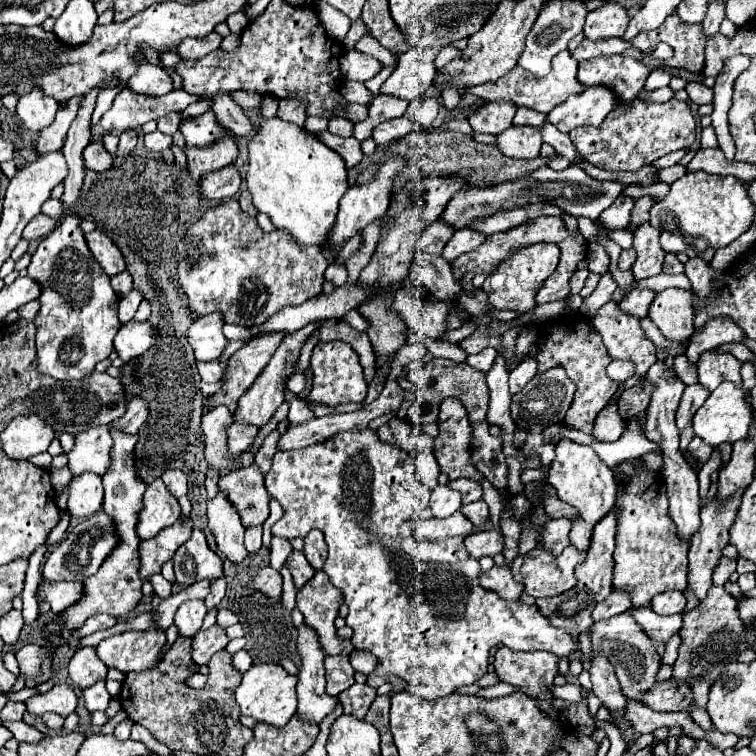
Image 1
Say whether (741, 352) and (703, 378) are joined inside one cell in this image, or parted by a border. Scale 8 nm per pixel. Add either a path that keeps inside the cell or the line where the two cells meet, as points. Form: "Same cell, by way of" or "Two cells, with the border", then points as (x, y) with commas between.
Two cells, with the border (715, 349), (717, 353), (733, 354), (733, 356), (735, 356), (737, 360), (740, 360), (743, 363)

